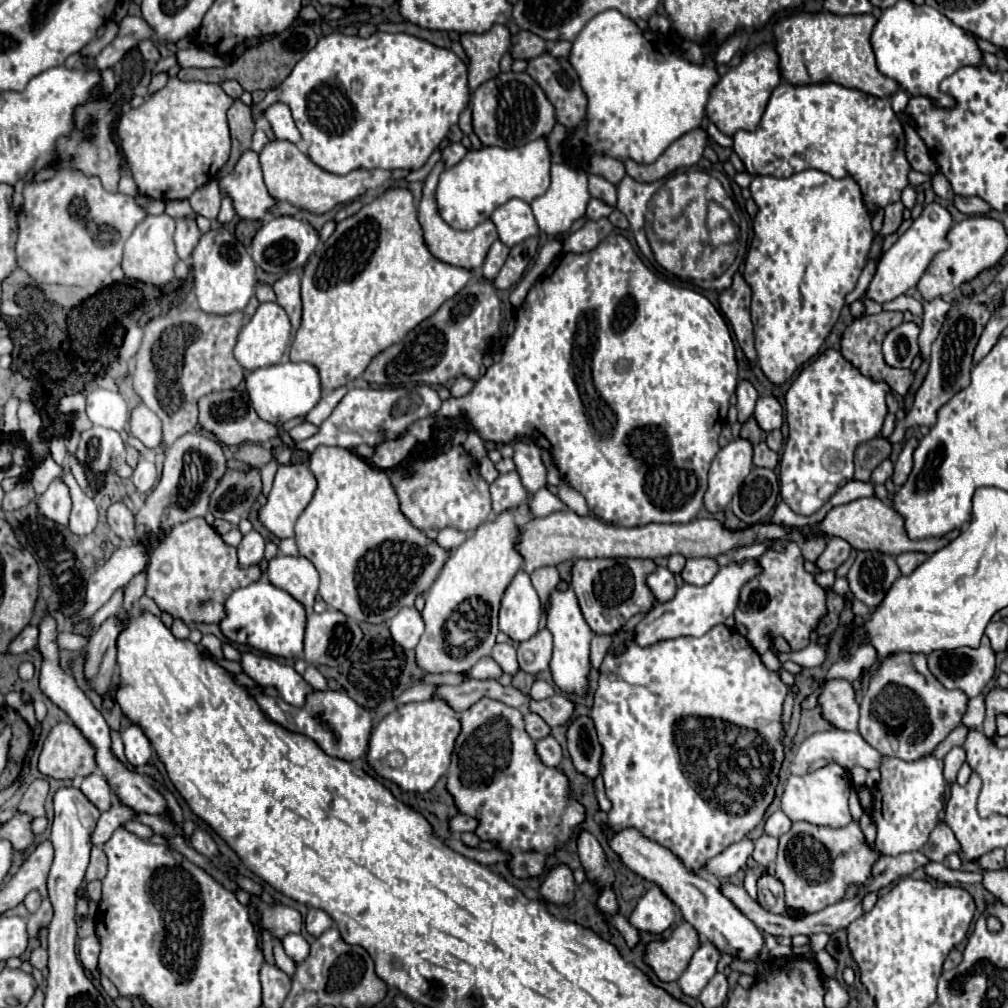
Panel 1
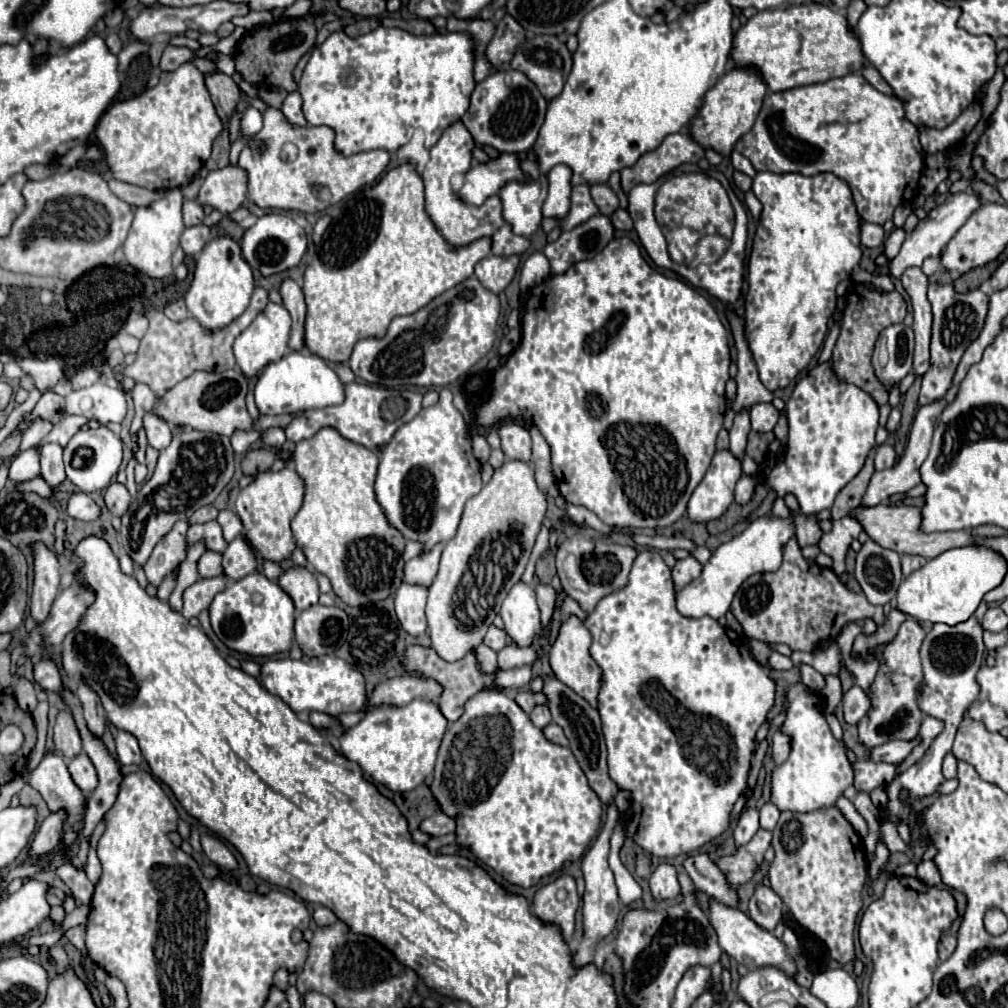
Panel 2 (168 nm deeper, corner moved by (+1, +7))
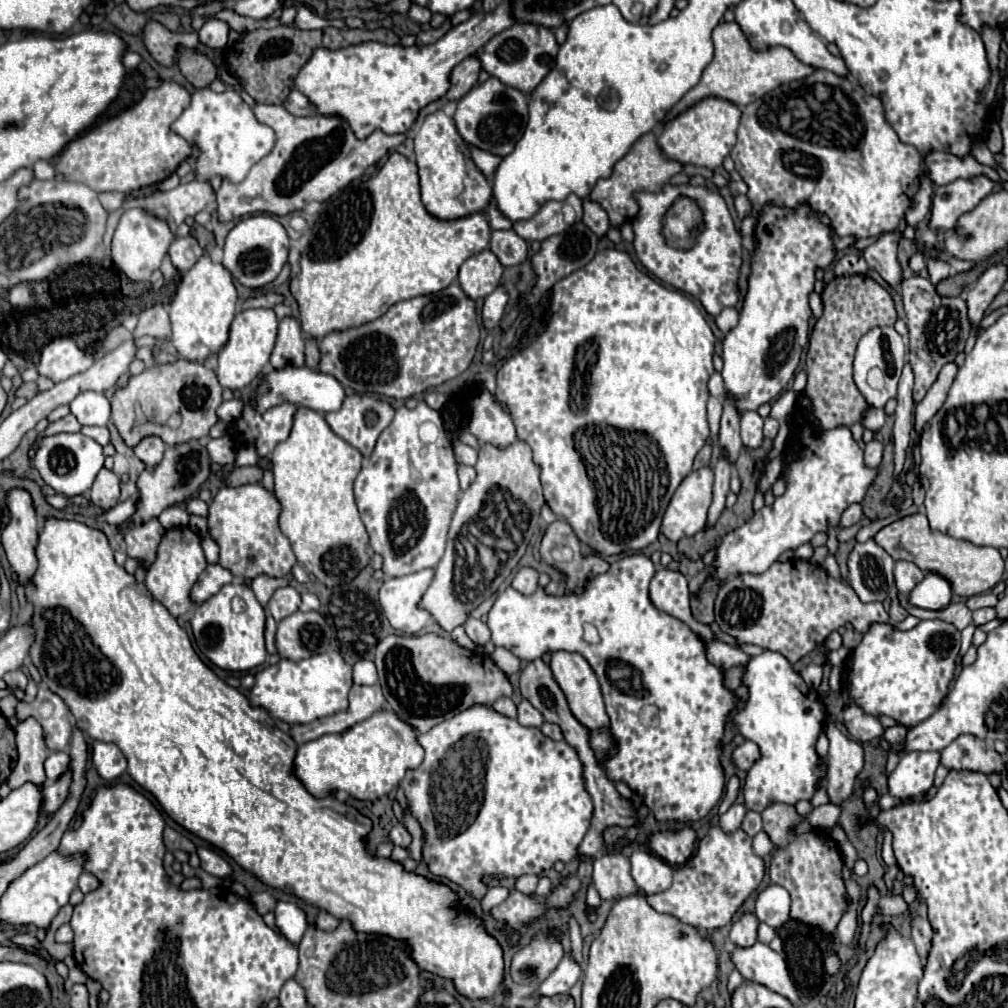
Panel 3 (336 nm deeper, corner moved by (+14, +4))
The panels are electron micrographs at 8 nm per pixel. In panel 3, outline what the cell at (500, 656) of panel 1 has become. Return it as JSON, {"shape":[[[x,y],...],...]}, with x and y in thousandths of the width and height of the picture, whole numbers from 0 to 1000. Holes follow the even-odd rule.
{"shape":[[[466,612],[466,616],[462,616],[460,624],[462,624],[464,632],[466,632],[472,640],[480,640],[480,638],[486,636],[486,624],[484,624],[484,620],[478,618],[478,616],[472,614],[472,612]]]}

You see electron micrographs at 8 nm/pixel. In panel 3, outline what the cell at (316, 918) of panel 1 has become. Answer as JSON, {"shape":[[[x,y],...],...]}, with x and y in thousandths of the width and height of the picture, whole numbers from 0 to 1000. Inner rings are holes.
{"shape":[[[317,904],[315,910],[313,910],[313,920],[319,922],[319,924],[331,924],[335,920],[335,916],[337,914],[333,910],[329,910],[329,908],[321,906],[321,904]]]}

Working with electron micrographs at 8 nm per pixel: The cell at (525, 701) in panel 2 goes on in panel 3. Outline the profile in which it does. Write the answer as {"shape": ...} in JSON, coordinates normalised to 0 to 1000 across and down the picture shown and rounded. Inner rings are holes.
{"shape":[[[498,691],[498,693],[494,693],[494,695],[490,697],[490,703],[492,703],[494,707],[502,709],[502,711],[512,711],[512,699],[508,697],[506,691]]]}

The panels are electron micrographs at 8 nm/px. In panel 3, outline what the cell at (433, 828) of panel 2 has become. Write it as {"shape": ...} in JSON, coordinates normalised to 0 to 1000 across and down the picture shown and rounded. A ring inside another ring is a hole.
{"shape":[[[393,818],[393,820],[389,820],[389,824],[387,824],[387,834],[389,834],[391,838],[405,840],[405,838],[409,836],[409,828],[405,826],[405,822],[403,822],[401,818]]]}

